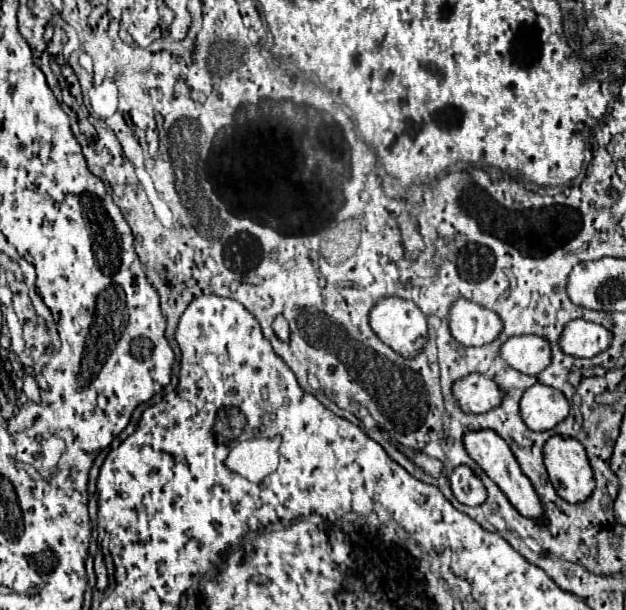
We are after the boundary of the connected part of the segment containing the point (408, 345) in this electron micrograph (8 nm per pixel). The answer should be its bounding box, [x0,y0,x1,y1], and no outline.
[369,298,427,358]

